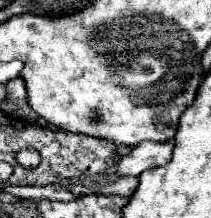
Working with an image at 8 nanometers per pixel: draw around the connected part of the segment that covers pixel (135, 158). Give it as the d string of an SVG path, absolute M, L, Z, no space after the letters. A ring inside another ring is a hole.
M174 139L166 143L144 141L142 145L136 145L130 155L124 155L118 161L118 173L138 177L146 169L166 165L166 161L172 159L172 151L174 151Z

